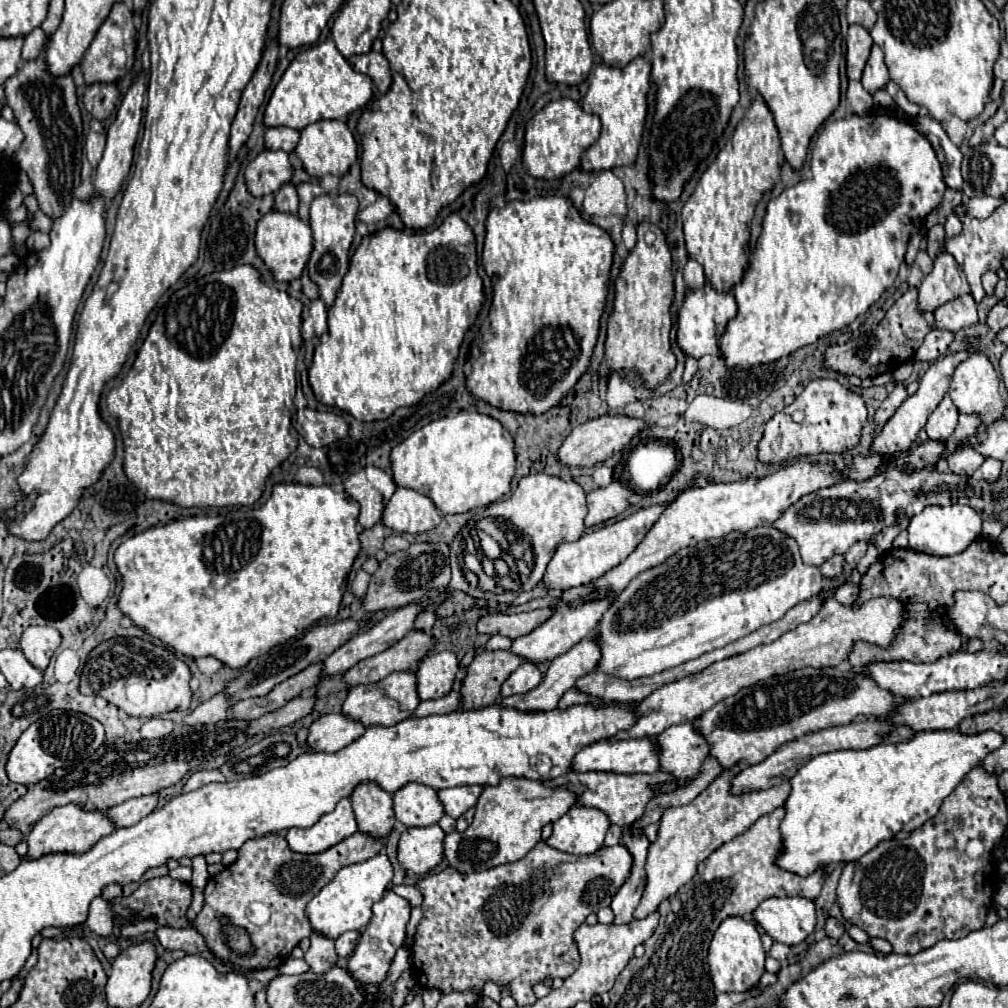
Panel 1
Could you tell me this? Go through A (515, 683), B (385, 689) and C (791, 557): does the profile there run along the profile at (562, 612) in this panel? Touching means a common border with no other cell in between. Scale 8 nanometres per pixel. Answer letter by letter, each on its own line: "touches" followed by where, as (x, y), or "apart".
A: touches (531, 662)
B: apart
C: touches (603, 614)

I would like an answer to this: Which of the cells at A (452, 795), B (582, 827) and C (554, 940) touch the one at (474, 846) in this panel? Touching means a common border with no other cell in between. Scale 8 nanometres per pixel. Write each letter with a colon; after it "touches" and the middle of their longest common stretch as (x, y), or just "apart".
A: touches (478, 797)
B: touches (564, 813)
C: touches (496, 865)

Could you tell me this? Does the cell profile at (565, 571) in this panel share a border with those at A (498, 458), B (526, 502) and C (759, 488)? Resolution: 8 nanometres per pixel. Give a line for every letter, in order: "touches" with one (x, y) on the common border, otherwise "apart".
A: apart
B: touches (555, 550)
C: touches (622, 559)

